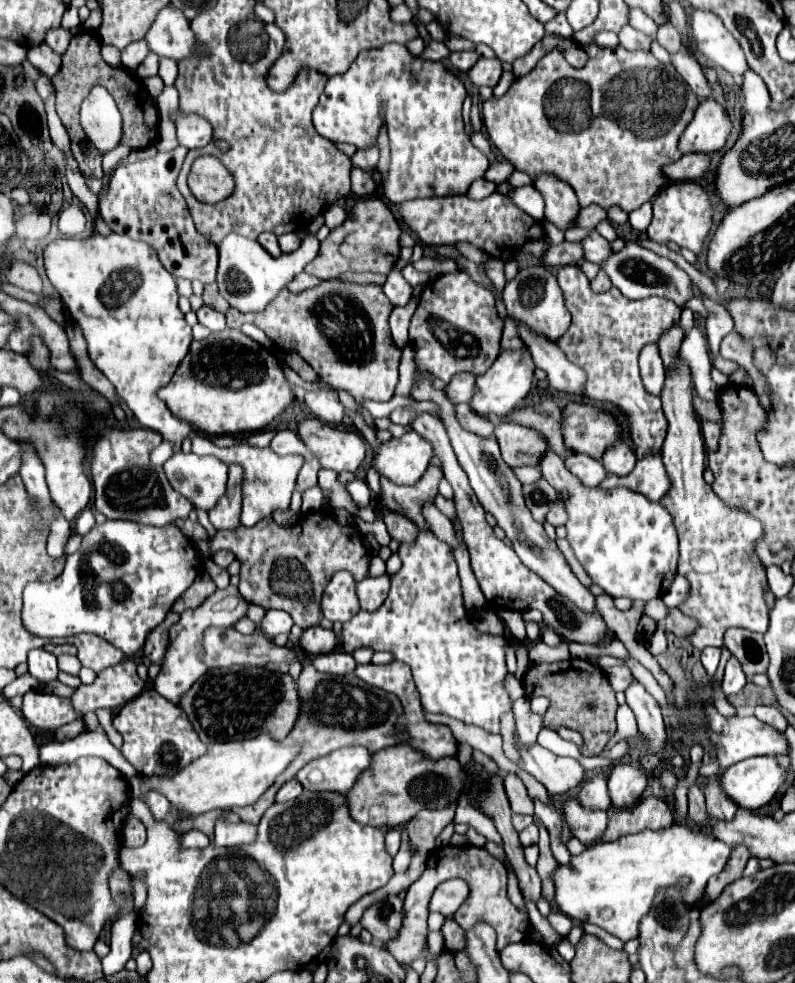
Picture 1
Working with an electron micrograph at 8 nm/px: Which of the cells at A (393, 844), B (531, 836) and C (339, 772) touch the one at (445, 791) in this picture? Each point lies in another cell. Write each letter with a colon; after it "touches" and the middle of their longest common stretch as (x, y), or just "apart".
A: touches (393, 827)
B: apart
C: touches (359, 774)

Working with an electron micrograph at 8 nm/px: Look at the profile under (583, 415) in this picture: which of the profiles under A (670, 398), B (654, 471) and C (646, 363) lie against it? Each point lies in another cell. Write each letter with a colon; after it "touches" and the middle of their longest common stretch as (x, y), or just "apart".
A: apart
B: apart
C: apart

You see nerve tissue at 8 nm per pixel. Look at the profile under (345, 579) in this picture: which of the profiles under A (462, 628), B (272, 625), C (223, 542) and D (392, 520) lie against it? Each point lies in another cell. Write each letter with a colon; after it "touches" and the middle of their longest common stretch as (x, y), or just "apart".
A: touches (353, 616)
B: apart
C: touches (327, 584)
D: apart

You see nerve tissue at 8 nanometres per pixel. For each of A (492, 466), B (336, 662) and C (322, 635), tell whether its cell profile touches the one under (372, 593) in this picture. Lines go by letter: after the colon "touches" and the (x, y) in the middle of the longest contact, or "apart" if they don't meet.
A: apart
B: apart
C: apart

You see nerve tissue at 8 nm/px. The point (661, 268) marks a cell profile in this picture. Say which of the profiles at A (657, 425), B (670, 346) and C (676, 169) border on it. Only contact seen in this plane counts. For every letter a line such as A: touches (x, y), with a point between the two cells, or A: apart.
A: touches (647, 297)
B: apart
C: apart

